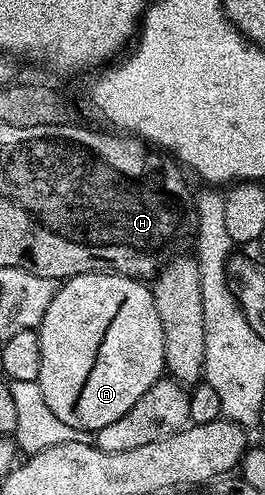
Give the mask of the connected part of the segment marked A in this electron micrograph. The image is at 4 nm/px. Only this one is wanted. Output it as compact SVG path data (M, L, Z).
M115 272L71 276L57 287L38 331L42 396L59 421L78 430L94 434L102 430L102 426L118 422L118 418L165 375L162 318L158 318L158 306L154 306L151 287L131 276Z

